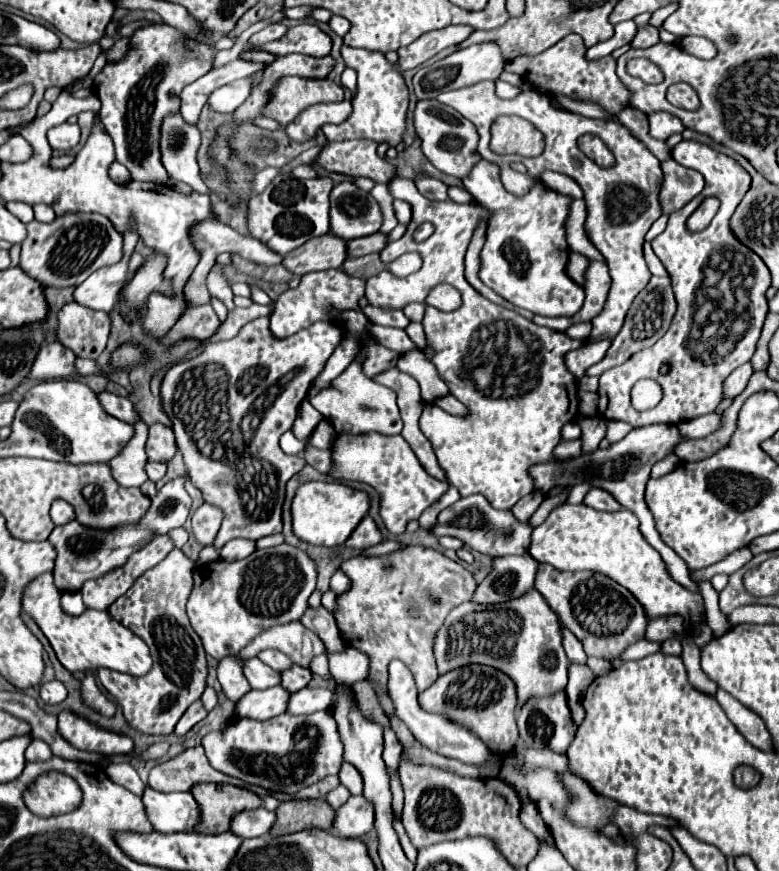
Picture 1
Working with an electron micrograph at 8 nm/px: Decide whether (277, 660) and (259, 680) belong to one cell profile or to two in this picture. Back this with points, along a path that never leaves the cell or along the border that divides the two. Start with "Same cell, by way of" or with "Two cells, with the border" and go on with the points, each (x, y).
Two cells, with the border (257, 657), (267, 666), (281, 673)

